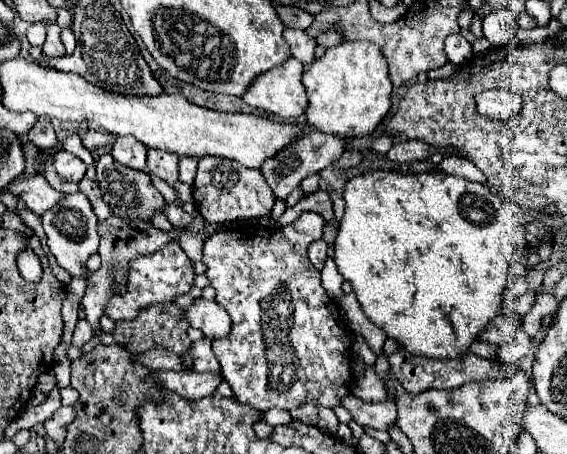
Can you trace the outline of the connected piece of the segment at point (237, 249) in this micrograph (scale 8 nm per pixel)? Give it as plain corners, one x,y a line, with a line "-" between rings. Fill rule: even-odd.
303,212
293,224
283,228
271,230
253,226
245,230
215,232
203,244
203,264
207,266
205,276
217,292
215,302
219,302
231,316
231,332
225,338
213,340
213,352
235,398
259,412
271,408
293,410
303,404
333,408
351,392
351,338
337,302
327,296
321,286
319,270
315,270
307,258
309,244
321,236
323,216
317,212

